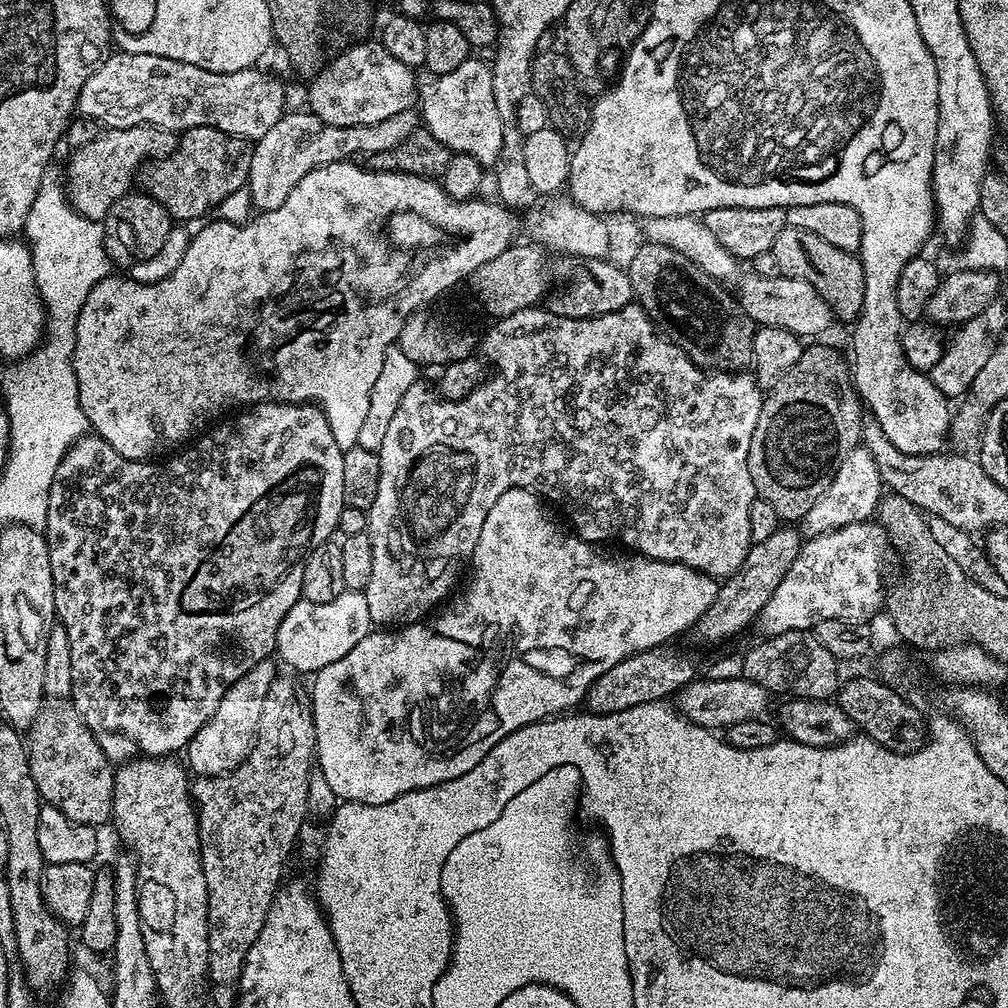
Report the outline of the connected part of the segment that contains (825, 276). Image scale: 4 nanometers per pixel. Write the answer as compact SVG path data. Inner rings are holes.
M789 227L774 238L771 252L776 259L779 275L810 282L810 286L814 286L814 290L818 290L820 297L832 307L833 317L840 319L841 316L852 322L860 315L864 304L864 271L859 255L830 246L830 242L818 238L818 234L810 234L810 230Z

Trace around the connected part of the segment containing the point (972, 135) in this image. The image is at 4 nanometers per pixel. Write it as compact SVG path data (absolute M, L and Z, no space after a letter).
M948 46L948 48L931 48L930 58L934 58L934 66L938 74L938 134L934 146L934 166L932 167L932 199L936 210L938 221L938 232L941 237L948 232L960 232L965 237L968 235L968 223L972 217L977 215L980 206L980 195L982 194L982 178L989 175L990 157L994 152L994 139L992 140L992 128L994 129L994 113L992 110L992 99L988 96L988 87L984 81L982 70L978 66L978 58L974 58L974 50L970 46Z

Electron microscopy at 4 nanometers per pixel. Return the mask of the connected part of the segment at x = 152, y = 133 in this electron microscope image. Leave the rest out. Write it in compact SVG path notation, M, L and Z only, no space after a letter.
M139 124L129 128L110 128L101 131L101 136L88 140L68 160L68 185L66 191L68 200L72 203L72 209L91 220L103 221L105 214L133 187L132 179L137 179L145 162L153 158L163 158L170 155L176 148L177 133L167 132L164 128L155 128L152 124Z

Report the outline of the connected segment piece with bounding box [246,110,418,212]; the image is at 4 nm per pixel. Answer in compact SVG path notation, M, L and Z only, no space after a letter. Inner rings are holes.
M409 110L402 114L394 114L394 118L385 118L383 122L374 122L366 126L330 126L324 124L314 113L285 111L283 118L274 122L260 140L255 141L252 148L250 174L246 187L252 199L253 209L260 212L278 210L282 202L310 174L310 170L318 170L327 164L336 164L340 160L351 161L355 152L364 156L376 156L379 152L391 153L418 127L418 116Z

